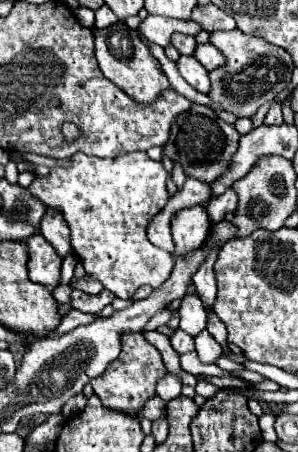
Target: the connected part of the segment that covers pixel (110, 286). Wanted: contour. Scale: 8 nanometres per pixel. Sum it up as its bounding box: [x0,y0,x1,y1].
[27,153,175,299]

